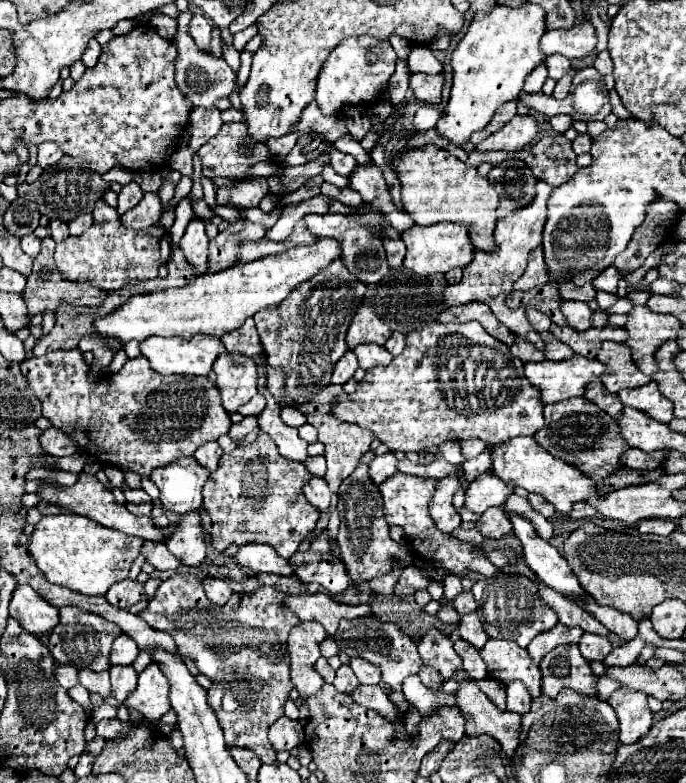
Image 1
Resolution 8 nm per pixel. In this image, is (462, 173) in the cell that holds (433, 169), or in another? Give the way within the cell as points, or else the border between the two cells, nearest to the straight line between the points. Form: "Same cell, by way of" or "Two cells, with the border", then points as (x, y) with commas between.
Same cell, by way of (448, 166)

